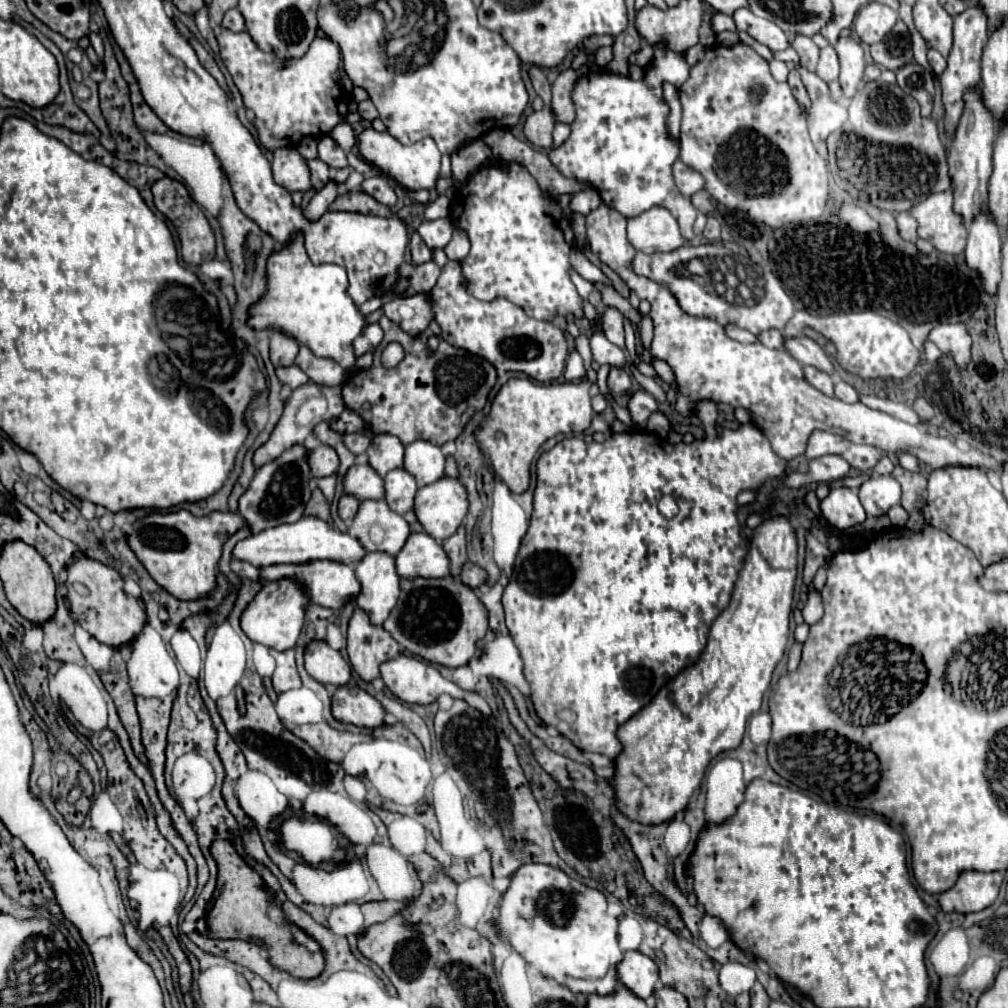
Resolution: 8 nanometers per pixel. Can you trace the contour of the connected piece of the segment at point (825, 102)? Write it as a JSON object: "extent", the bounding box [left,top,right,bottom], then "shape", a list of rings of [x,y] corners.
{"extent":[801,77,847,141],"shape":[[[801,77],[811,97],[811,109],[807,111],[809,135],[813,141],[827,139],[833,131],[839,131],[847,119],[847,109],[835,103],[827,93],[827,83],[819,77]]]}

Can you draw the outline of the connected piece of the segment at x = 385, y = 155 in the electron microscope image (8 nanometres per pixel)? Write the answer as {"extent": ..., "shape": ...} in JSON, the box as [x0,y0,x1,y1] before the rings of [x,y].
{"extent":[359,129,441,189],"shape":[[[365,129],[359,137],[359,153],[365,161],[377,165],[381,171],[393,175],[407,189],[433,189],[439,177],[441,153],[431,137],[425,137],[413,145],[403,145],[389,133],[377,133],[375,129]]]}

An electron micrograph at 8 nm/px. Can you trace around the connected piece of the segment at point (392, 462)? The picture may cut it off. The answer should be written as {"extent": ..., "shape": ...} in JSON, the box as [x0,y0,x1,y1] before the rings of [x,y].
{"extent":[367,435,405,477],"shape":[[[375,435],[371,441],[371,447],[367,449],[369,455],[369,465],[373,469],[379,469],[383,477],[393,471],[403,467],[403,457],[405,457],[405,445],[399,441],[395,435]]]}

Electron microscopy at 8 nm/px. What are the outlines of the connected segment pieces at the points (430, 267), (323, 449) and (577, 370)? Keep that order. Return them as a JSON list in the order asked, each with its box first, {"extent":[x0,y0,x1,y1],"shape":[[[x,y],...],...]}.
[{"extent":[399,259,439,293],"shape":[[[431,259],[427,263],[421,263],[417,267],[413,267],[412,263],[403,262],[399,268],[400,277],[409,277],[411,279],[411,287],[407,293],[423,293],[423,291],[431,291],[439,279],[439,265]]]},{"extent":[311,445,339,477],"shape":[[[319,445],[317,449],[311,451],[311,473],[313,477],[329,477],[337,473],[339,469],[339,457],[335,449],[329,445]]]},{"extent":[564,349,586,381],"shape":[[[576,349],[569,355],[564,371],[564,377],[567,381],[586,378],[584,361]]]}]

